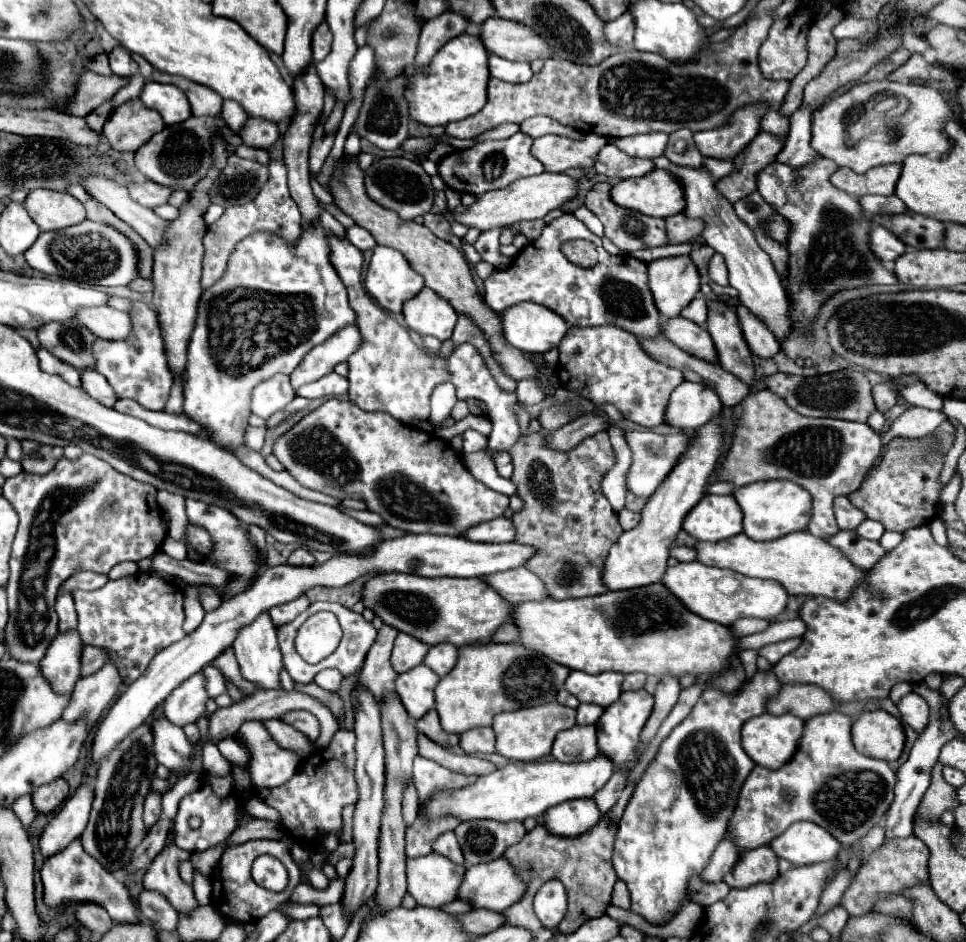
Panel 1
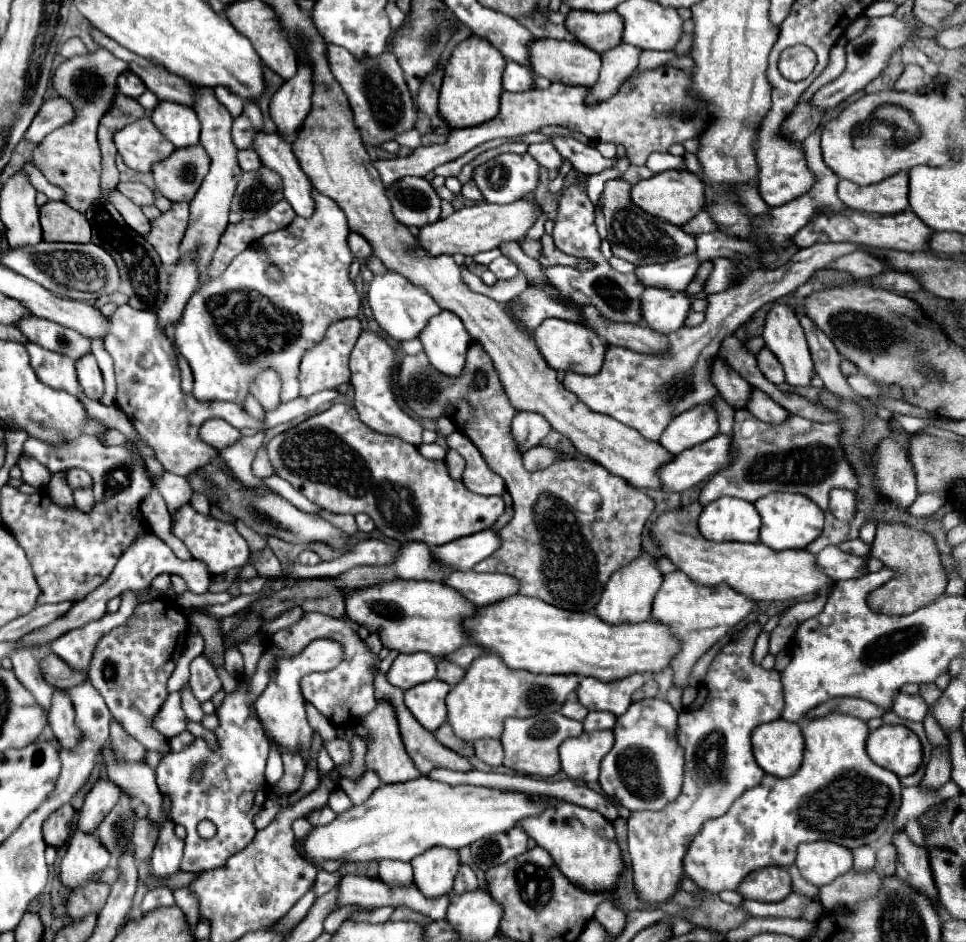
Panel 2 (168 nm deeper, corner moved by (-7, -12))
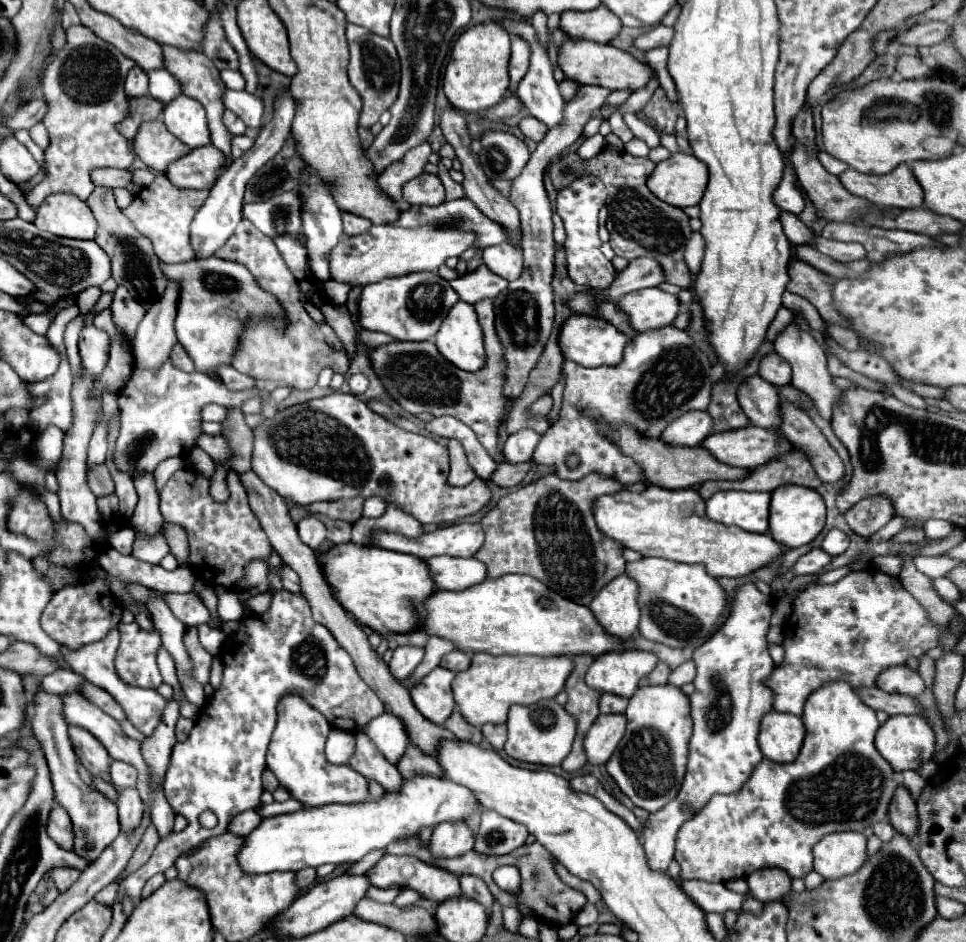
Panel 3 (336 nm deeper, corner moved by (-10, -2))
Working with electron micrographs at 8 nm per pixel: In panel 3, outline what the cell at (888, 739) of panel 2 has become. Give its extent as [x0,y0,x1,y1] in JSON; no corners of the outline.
[876,716,934,772]

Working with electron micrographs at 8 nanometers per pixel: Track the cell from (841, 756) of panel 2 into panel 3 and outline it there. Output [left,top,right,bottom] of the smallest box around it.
[676,680,896,882]

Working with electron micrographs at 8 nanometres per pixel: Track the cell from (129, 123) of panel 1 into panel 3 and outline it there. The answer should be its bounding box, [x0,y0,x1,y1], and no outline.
[134,122,192,172]

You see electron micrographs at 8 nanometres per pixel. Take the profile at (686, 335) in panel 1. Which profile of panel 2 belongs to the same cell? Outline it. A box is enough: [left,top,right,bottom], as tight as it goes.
[711,356,751,410]

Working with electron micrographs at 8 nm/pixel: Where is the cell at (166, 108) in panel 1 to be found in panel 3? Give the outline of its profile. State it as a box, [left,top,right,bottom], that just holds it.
[162,94,210,148]

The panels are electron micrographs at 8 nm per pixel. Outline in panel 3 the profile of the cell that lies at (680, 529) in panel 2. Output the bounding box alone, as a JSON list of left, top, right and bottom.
[592,486,782,578]

